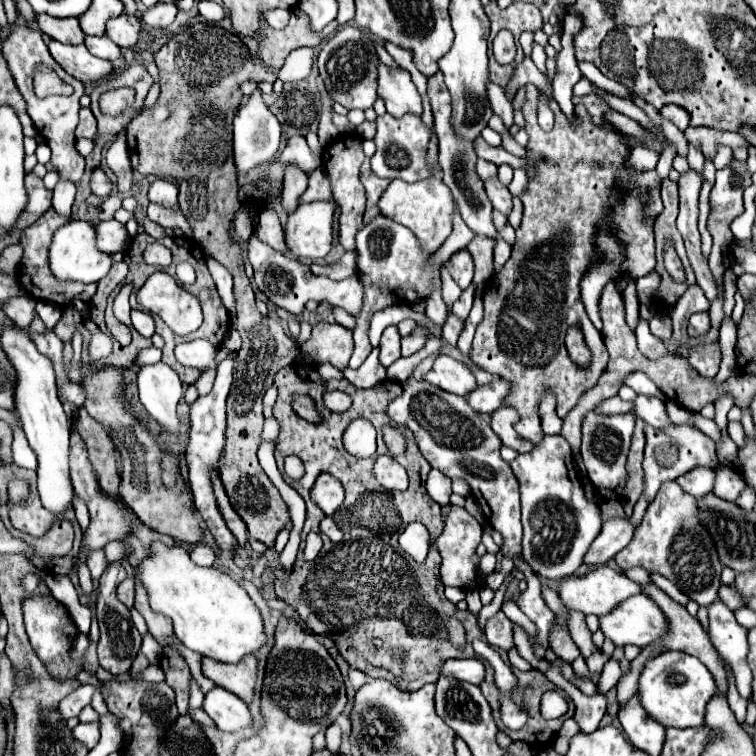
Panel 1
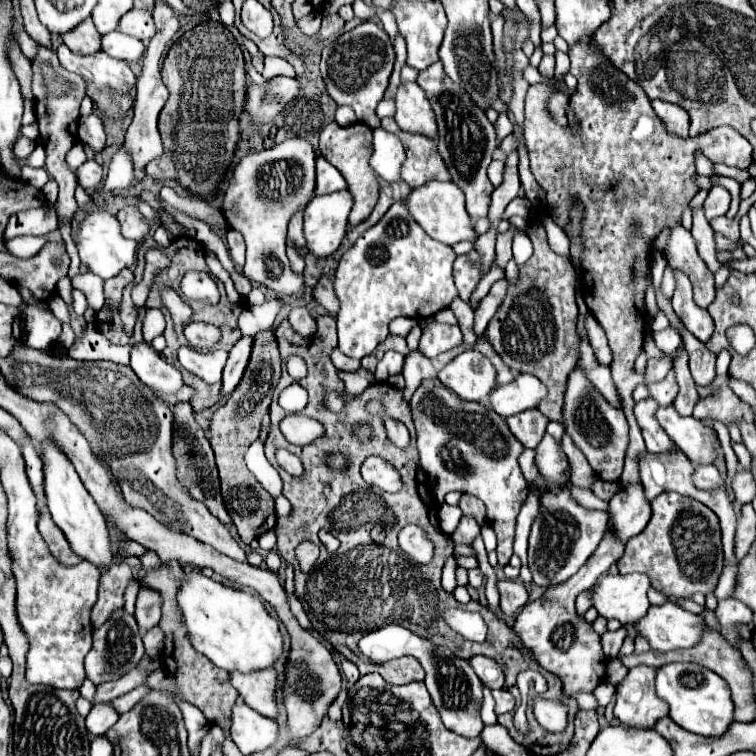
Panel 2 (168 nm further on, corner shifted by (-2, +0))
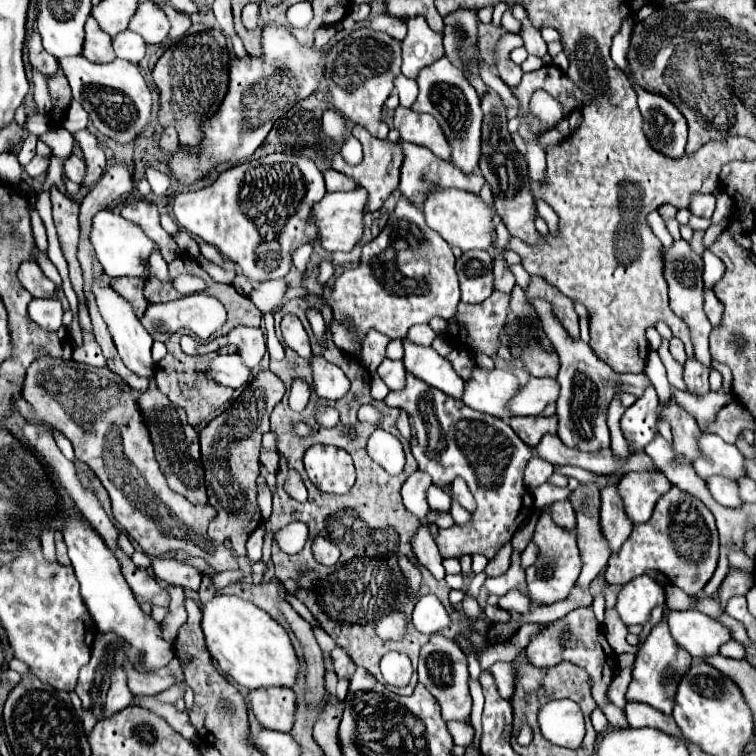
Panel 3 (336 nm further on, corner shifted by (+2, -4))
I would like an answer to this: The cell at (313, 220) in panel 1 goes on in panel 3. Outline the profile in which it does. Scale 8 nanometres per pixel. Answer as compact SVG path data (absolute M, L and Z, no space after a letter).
M358 187L348 193L326 193L318 205L314 205L312 221L318 229L318 241L322 249L334 253L334 251L352 251L352 247L362 237L362 217L364 217L364 203L366 203L366 189Z

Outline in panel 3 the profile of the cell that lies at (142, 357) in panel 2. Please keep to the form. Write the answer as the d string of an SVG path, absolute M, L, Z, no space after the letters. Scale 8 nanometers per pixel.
M104 281L104 285L94 283L92 291L94 291L94 295L96 295L98 309L100 309L104 321L106 321L106 325L108 325L108 329L110 329L110 335L112 335L112 339L114 339L114 345L116 345L116 349L118 349L120 359L124 361L124 365L126 365L132 373L136 373L138 377L150 379L150 377L154 375L154 369L156 369L156 363L152 361L152 355L150 355L150 349L152 349L152 341L154 341L154 339L152 339L150 333L142 327L142 323L136 319L136 315L134 315L130 303L124 301L120 295L116 295L114 289L112 289L106 281Z

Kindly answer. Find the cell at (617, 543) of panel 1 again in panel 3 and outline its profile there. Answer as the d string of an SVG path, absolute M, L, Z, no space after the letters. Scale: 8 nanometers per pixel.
M660 471L626 473L618 483L618 495L622 497L624 511L634 525L646 523L660 495L664 495L672 483Z

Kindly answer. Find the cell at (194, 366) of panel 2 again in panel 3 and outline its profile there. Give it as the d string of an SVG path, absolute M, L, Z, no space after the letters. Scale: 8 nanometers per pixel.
M216 355L204 373L210 373L216 383L232 389L238 389L250 379L250 371L238 355Z

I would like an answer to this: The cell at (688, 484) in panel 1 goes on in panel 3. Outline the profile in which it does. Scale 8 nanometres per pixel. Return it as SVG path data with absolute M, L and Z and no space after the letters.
M714 475L714 477L706 479L706 485L708 485L712 497L720 505L724 505L724 507L738 507L738 505L742 505L742 501L738 497L738 485L736 485L736 481L730 481L726 477Z

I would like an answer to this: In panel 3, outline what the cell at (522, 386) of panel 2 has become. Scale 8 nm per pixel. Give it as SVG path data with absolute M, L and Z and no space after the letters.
M544 377L544 379L528 379L528 383L518 391L518 395L514 395L512 399L510 399L510 405L506 407L506 409L510 409L510 413L512 415L542 415L542 411L544 411L544 407L548 405L548 403L552 403L552 401L556 401L558 399L558 381L556 379L548 379L548 377Z

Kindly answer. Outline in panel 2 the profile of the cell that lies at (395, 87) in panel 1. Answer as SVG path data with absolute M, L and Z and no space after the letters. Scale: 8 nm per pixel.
M400 83L396 93L396 115L398 127L406 133L418 133L426 137L436 137L436 117L424 95L424 91L416 83Z

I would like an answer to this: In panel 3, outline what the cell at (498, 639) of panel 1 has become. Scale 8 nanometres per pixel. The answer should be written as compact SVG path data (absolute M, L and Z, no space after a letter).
M452 499L452 507L450 507L450 515L452 515L452 519L454 519L454 523L456 525L468 525L470 521L472 521L472 515L464 509L464 507L460 507L454 499Z

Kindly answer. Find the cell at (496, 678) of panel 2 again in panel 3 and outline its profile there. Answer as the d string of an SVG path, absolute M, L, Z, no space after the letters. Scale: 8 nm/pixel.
M498 661L498 663L490 665L488 671L494 677L494 683L498 687L498 693L504 699L510 699L512 697L512 691L514 691L514 667L512 667L512 663Z

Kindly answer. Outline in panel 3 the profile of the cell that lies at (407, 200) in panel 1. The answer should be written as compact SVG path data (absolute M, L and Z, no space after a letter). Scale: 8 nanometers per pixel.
M436 189L430 193L422 205L426 225L452 247L460 247L462 251L470 249L490 249L490 231L492 231L492 217L494 211L482 203L482 199L474 193L462 189Z

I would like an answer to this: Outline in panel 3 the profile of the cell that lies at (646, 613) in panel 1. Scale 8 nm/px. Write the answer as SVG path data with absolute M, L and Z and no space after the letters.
M696 609L666 611L666 623L676 645L680 645L698 659L716 655L720 645L730 641L730 633L724 625Z

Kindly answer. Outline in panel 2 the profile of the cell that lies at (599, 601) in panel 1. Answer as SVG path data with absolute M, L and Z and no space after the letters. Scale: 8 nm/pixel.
M644 573L604 575L592 587L592 605L606 619L614 617L622 625L632 625L648 613L650 579Z

